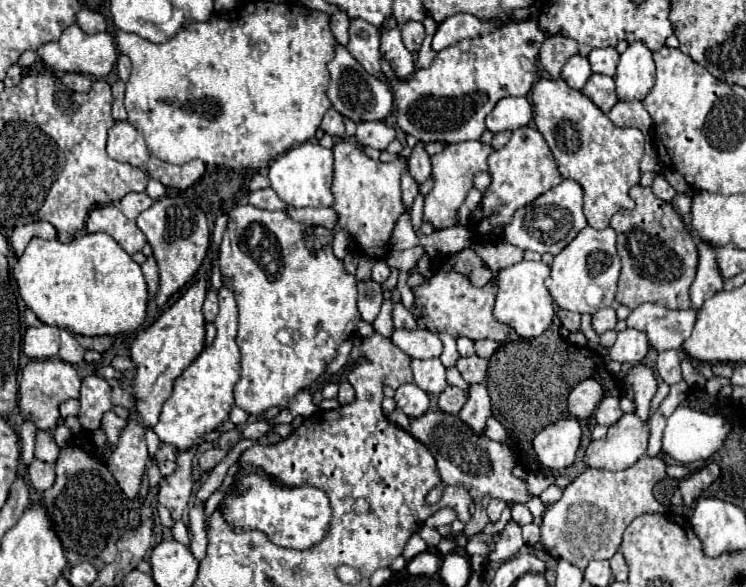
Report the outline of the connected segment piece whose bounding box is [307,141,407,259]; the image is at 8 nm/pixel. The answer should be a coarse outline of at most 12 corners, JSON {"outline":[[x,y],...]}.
{"outline":[[339,141],[333,229],[315,227],[307,245],[331,243],[345,227],[373,259],[389,251],[407,211],[397,189],[407,159],[373,161]]}

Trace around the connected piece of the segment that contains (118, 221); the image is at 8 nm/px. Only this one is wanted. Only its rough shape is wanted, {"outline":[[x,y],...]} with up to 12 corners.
{"outline":[[115,205],[93,209],[89,233],[111,235],[129,255],[147,243]]}

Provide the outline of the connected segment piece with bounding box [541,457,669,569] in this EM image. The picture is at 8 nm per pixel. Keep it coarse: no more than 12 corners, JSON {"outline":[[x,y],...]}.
{"outline":[[661,457],[587,469],[549,505],[541,543],[585,569],[627,525],[667,513]]}

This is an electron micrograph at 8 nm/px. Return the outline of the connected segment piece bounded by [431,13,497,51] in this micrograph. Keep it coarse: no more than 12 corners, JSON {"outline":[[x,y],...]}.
{"outline":[[465,13],[439,25],[433,51],[489,33],[495,23]]}

